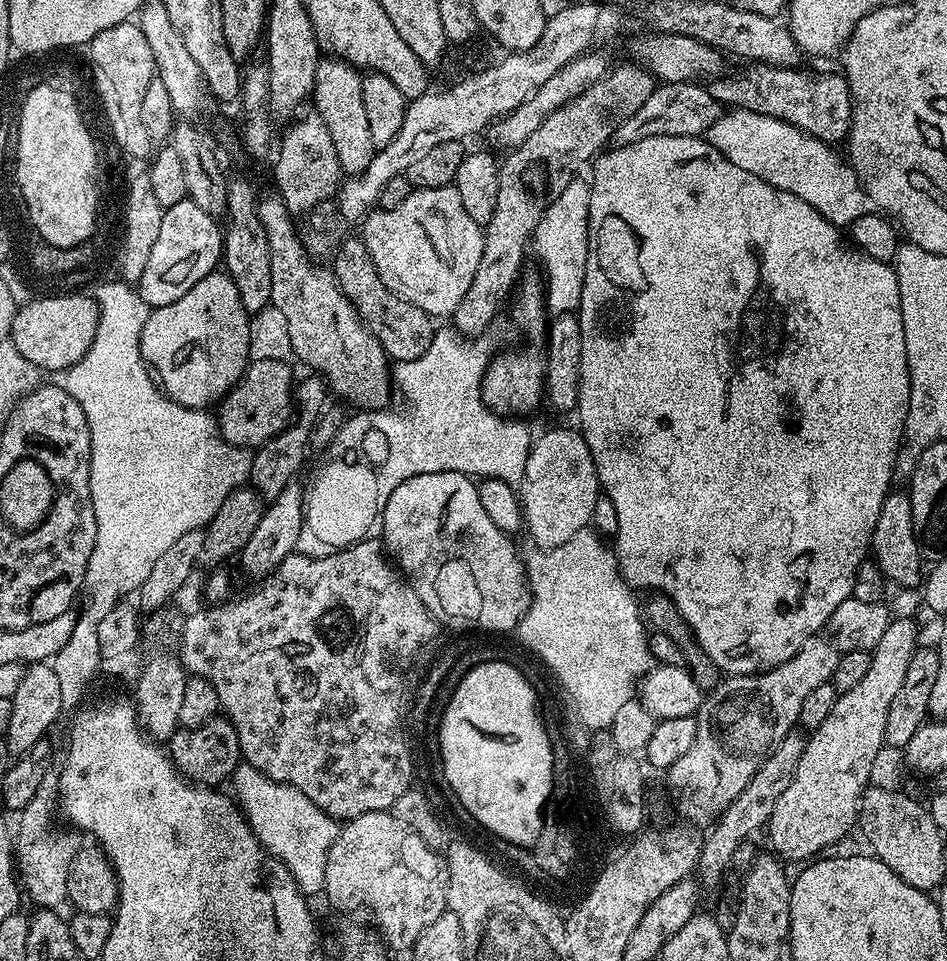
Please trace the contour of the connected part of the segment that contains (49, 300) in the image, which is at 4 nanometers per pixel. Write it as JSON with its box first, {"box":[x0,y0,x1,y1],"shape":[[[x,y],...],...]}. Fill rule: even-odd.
{"box":[12,294,100,374],"shape":[[[44,294],[33,298],[19,305],[12,319],[12,341],[18,354],[45,373],[60,374],[74,367],[96,337],[100,311],[95,299],[91,295],[74,295],[78,294]]]}

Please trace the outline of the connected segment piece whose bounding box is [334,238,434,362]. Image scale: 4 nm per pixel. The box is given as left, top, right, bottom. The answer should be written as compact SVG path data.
M363 239L348 240L337 250L334 275L348 301L356 307L360 319L380 339L380 345L393 361L413 360L426 354L432 344L433 317L402 297L395 296L385 286L382 278L376 273L370 250L366 250Z

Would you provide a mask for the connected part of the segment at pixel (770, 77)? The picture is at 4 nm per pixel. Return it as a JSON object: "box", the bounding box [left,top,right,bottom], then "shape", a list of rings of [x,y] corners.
{"box":[707,62,852,146],"shape":[[[752,62],[741,76],[720,74],[707,85],[707,90],[721,105],[764,112],[779,120],[790,122],[806,134],[817,136],[833,146],[847,137],[852,123],[852,92],[843,75],[824,72],[815,76],[803,72],[803,67],[779,68],[773,64]]]}

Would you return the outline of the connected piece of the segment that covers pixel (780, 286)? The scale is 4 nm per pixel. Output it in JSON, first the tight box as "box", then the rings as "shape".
{"box":[575,135,908,676],"shape":[[[703,135],[698,136],[651,136],[633,144],[612,146],[595,157],[590,175],[590,218],[588,219],[588,261],[586,278],[582,286],[582,298],[578,315],[582,330],[582,362],[580,363],[580,393],[576,399],[575,411],[580,412],[578,428],[584,433],[586,445],[593,455],[603,495],[614,502],[618,513],[618,530],[615,532],[614,551],[620,575],[625,584],[633,589],[653,588],[656,594],[663,594],[672,600],[682,618],[690,626],[693,636],[702,646],[705,654],[717,664],[721,673],[734,676],[749,676],[751,672],[765,672],[778,666],[803,646],[809,638],[817,635],[827,625],[828,619],[852,595],[854,574],[870,552],[872,531],[878,518],[852,518],[852,516],[830,516],[830,450],[894,450],[899,453],[902,441],[896,437],[896,416],[908,416],[908,403],[904,401],[904,380],[900,380],[900,360],[906,358],[906,344],[844,344],[844,336],[872,336],[872,316],[880,316],[880,300],[872,300],[872,264],[862,264],[868,256],[851,243],[840,241],[841,229],[830,223],[810,202],[802,202],[798,194],[778,190],[762,178],[742,170],[730,158],[726,158],[714,146],[708,144]]]}

